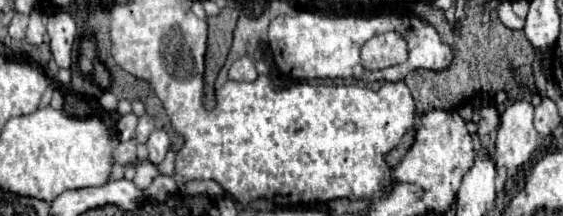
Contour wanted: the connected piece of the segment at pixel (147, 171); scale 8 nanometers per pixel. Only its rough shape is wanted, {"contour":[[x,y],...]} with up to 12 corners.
{"contour":[[138,166],[134,186],[146,190],[158,176],[156,166]]}

